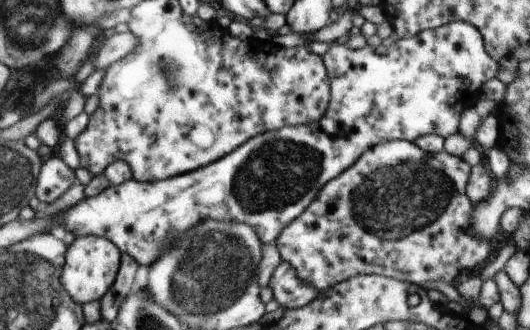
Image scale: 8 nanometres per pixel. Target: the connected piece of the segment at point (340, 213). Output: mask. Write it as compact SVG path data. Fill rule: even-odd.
M392 140L375 145L374 148L368 149L363 155L351 165L342 175L335 177L330 183L326 184L319 195L312 201L310 207L296 217L290 225L283 229L282 235L275 241L278 245L278 251L282 260L290 263L296 273L306 285L316 287L318 292L324 292L326 289L330 291L335 285L343 281L350 280L351 277L376 274L386 276L400 281L410 282L416 285L422 285L428 281L444 281L450 285L456 286L460 279L464 277L463 271L473 271L474 267L486 261L488 257L488 247L490 241L488 239L480 239L476 237L475 229L473 228L473 211L475 209L471 198L464 195L464 187L466 183L470 183L470 165L464 159L458 159L455 155L447 151L436 153L428 153L426 150L420 149L415 142L406 140Z

